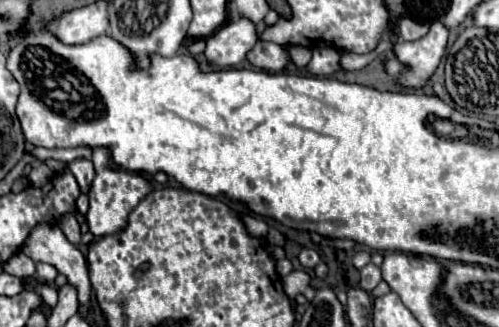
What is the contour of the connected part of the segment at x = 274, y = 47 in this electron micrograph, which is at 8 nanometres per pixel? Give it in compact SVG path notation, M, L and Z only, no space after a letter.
M264 21L257 24L259 41L257 41L257 45L253 47L253 51L249 51L247 59L249 59L251 65L257 67L257 69L263 69L263 71L283 71L283 69L291 63L289 47L261 41L261 33L263 33L265 27Z

